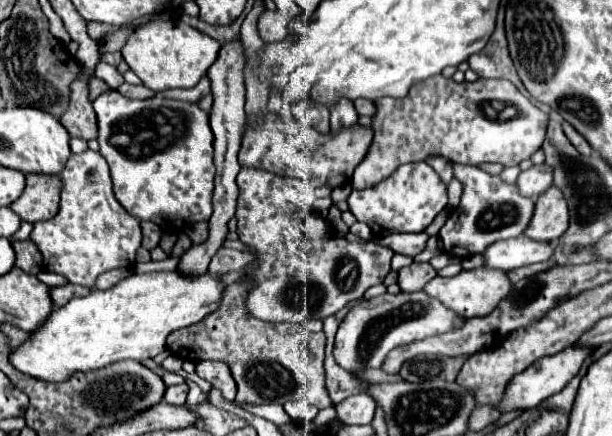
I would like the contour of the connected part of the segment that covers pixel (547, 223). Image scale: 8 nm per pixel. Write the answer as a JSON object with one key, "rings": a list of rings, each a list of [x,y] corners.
{"rings":[[[549,187],[537,197],[533,219],[525,231],[529,239],[535,241],[553,241],[559,239],[569,227],[569,209],[567,201],[557,187]]]}

